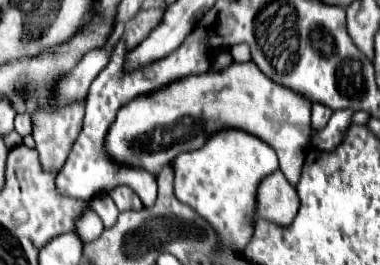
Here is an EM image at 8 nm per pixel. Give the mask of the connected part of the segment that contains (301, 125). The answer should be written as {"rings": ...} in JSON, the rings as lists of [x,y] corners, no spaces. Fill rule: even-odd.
{"rings":[[[241,62],[241,64],[231,64],[229,68],[221,72],[207,72],[199,76],[189,76],[179,82],[173,82],[171,86],[165,86],[153,94],[139,96],[125,104],[117,120],[113,122],[107,138],[105,138],[105,148],[111,154],[113,160],[129,166],[141,166],[145,170],[151,170],[157,174],[165,164],[169,164],[177,154],[199,150],[207,138],[211,138],[215,132],[221,128],[237,128],[237,130],[247,130],[247,134],[255,134],[259,140],[267,142],[279,158],[279,170],[291,180],[293,186],[299,182],[301,166],[305,162],[305,148],[311,138],[311,100],[301,96],[299,92],[285,88],[271,78],[267,78],[255,62]]]}

